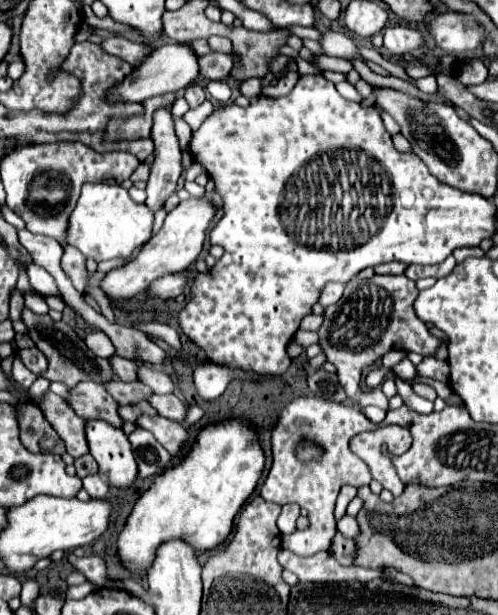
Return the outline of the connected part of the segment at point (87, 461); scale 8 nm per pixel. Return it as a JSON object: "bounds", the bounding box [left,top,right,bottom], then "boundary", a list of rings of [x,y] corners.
{"bounds":[74,455,98,479],"boundary":[[[84,455],[84,457],[80,457],[80,459],[74,459],[74,467],[76,467],[76,469],[82,469],[82,479],[84,479],[86,475],[98,473],[98,465],[96,465],[96,461],[94,461],[90,455]]]}

